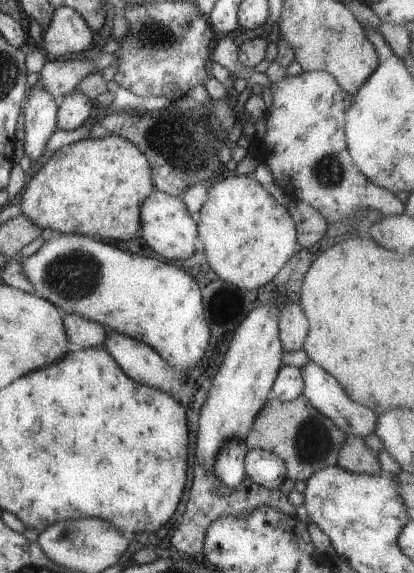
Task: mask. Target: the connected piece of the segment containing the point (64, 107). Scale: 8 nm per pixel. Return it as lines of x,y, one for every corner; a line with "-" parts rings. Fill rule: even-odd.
79,90
66,94
60,99
57,109
57,127
64,131
72,131
82,125
88,119
94,102

